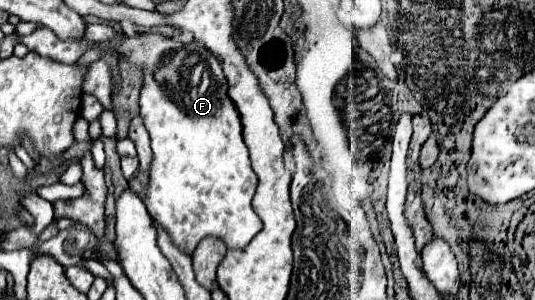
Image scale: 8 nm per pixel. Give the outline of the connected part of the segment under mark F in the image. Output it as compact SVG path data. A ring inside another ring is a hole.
M89 24L89 40L115 40L119 56L127 56L143 72L143 88L139 96L141 118L151 136L153 158L147 168L143 184L145 206L149 216L171 236L171 242L185 254L191 254L197 244L207 238L219 238L229 250L245 250L255 234L261 232L261 218L251 208L251 200L257 188L257 174L251 168L249 148L239 128L241 114L229 98L227 78L221 68L221 60L209 50L189 50L179 40L161 34L121 34L111 24ZM215 136L221 140L215 146Z

